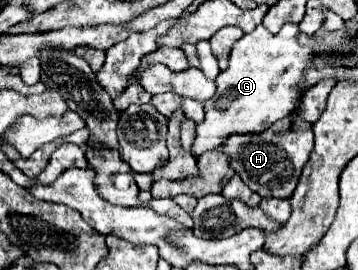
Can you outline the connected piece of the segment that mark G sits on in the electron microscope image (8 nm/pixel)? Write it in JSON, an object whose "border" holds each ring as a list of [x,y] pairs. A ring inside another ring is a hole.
{"border":[[[286,22],[278,34],[270,34],[262,24],[254,32],[244,34],[230,52],[228,68],[216,78],[216,94],[204,104],[206,118],[196,126],[198,134],[192,154],[200,156],[218,148],[230,134],[262,132],[288,116],[306,92],[306,64],[312,64],[316,56],[314,44],[302,46],[298,42],[296,22]]]}

